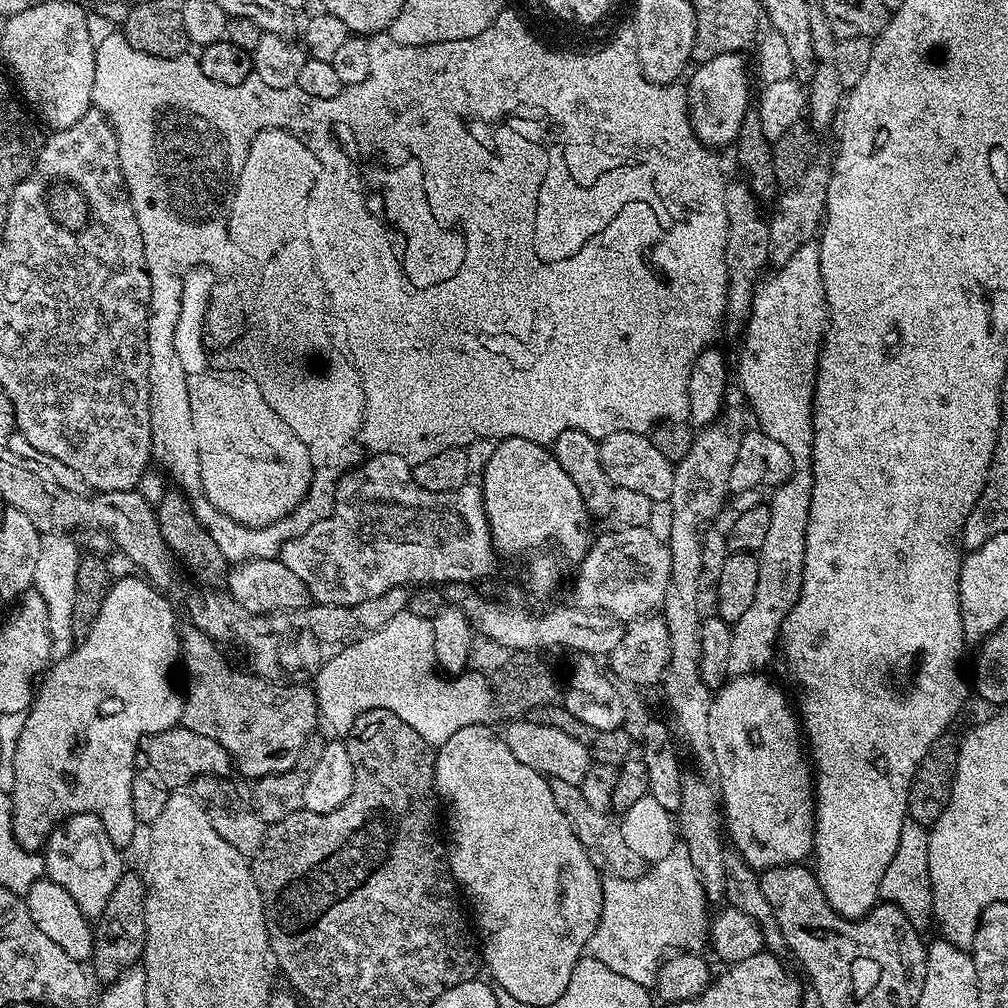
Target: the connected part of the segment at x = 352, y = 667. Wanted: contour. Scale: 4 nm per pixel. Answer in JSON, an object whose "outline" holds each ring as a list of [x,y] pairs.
{"outline":[[[406,610],[390,618],[382,630],[374,630],[374,634],[354,642],[354,646],[342,650],[342,654],[330,658],[330,662],[315,673],[314,680],[316,704],[320,707],[321,717],[325,721],[328,719],[329,726],[340,734],[350,731],[357,716],[378,706],[387,706],[393,710],[399,709],[402,722],[414,726],[414,730],[418,730],[428,744],[439,746],[448,741],[450,734],[458,734],[462,726],[488,724],[492,712],[494,716],[494,697],[489,677],[479,676],[475,670],[469,671],[463,678],[449,678],[441,674],[436,666],[431,620],[418,618],[418,614],[410,614]]]}

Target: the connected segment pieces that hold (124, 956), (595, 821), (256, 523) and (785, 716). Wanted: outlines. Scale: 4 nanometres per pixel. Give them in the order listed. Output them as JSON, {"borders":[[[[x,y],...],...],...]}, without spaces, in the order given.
{"borders":[[[[125,870],[118,878],[118,886],[110,893],[106,902],[106,910],[94,924],[94,939],[92,941],[92,955],[90,968],[103,982],[111,982],[119,978],[123,972],[137,967],[141,963],[144,947],[146,946],[146,918],[144,917],[144,889],[143,875],[138,871]]],[[[549,779],[550,794],[554,794],[554,802],[558,802],[558,810],[566,814],[574,834],[578,834],[578,842],[582,842],[582,850],[586,850],[586,858],[594,862],[597,872],[605,877],[614,876],[616,878],[626,878],[633,880],[642,871],[642,862],[638,854],[628,843],[626,838],[622,838],[622,830],[615,819],[611,820],[611,815],[602,810],[593,810],[586,803],[586,798],[582,798],[582,790],[579,784],[562,782],[561,780]]],[[[246,366],[246,376],[239,376],[232,380],[213,380],[211,378],[192,378],[189,379],[188,393],[190,394],[190,410],[192,411],[192,433],[196,436],[196,453],[200,459],[200,477],[206,498],[222,514],[234,518],[234,522],[245,524],[247,528],[261,528],[270,522],[278,522],[286,514],[293,512],[300,500],[310,492],[313,487],[312,473],[314,471],[314,456],[309,448],[297,438],[295,433],[285,425],[286,419],[280,412],[277,412],[275,405],[271,405],[265,397],[265,391],[262,383],[262,373],[259,367]]],[[[764,674],[732,676],[712,697],[710,746],[714,746],[716,769],[720,775],[722,820],[731,847],[757,870],[807,861],[804,859],[812,856],[812,835],[816,829],[814,773],[806,759],[802,729],[793,701],[791,704],[787,694]]]]}

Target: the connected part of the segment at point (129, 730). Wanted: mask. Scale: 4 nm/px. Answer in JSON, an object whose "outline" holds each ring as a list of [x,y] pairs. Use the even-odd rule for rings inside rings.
{"outline":[[[139,575],[136,576],[124,576],[117,584],[115,581],[109,587],[102,606],[96,612],[98,614],[96,632],[92,632],[88,644],[84,644],[84,648],[80,648],[80,652],[76,652],[76,656],[64,658],[64,664],[60,664],[60,668],[56,668],[56,672],[52,672],[52,676],[48,676],[48,684],[38,684],[40,704],[36,704],[36,712],[32,712],[32,720],[22,720],[19,725],[20,733],[15,733],[14,782],[10,785],[12,824],[17,842],[27,852],[35,853],[37,850],[43,849],[47,845],[48,837],[52,835],[52,831],[60,827],[69,816],[77,816],[79,812],[94,813],[106,826],[106,830],[110,834],[110,842],[114,842],[116,847],[121,850],[127,849],[127,844],[136,836],[138,821],[132,805],[132,774],[138,764],[136,756],[138,760],[138,749],[145,738],[180,724],[180,708],[176,706],[172,708],[172,680],[168,675],[172,672],[172,663],[175,660],[177,663],[178,657],[181,655],[176,616],[172,613],[167,598],[164,597],[167,595],[163,591],[153,588],[147,579],[141,578]]]}

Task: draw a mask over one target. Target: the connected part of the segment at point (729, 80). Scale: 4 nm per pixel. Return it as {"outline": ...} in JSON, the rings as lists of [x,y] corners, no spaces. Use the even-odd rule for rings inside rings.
{"outline":[[[739,52],[710,56],[703,61],[705,64],[700,64],[697,68],[695,65],[687,77],[687,80],[689,79],[688,84],[686,83],[688,117],[692,123],[692,129],[703,144],[732,146],[737,143],[744,115],[750,110],[748,68],[744,65],[744,58]]]}

